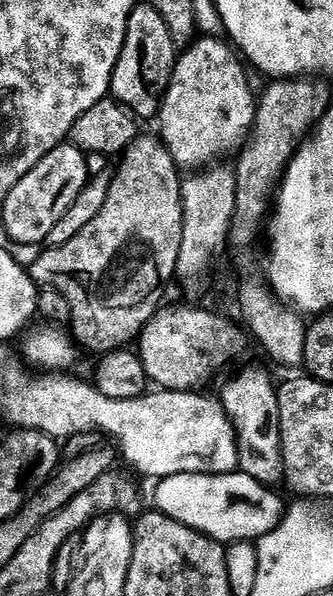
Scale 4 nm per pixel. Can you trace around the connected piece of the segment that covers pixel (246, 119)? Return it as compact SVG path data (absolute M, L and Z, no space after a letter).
M199 39L185 50L189 50L185 55L183 52L177 58L176 68L172 71L172 82L168 84L168 89L160 100L158 112L159 138L180 169L208 169L219 164L219 159L224 159L227 155L235 156L247 144L256 122L258 99L255 94L252 96L252 87L248 84L247 73L244 72L245 64L238 58L237 52L227 42L224 44L216 39Z

